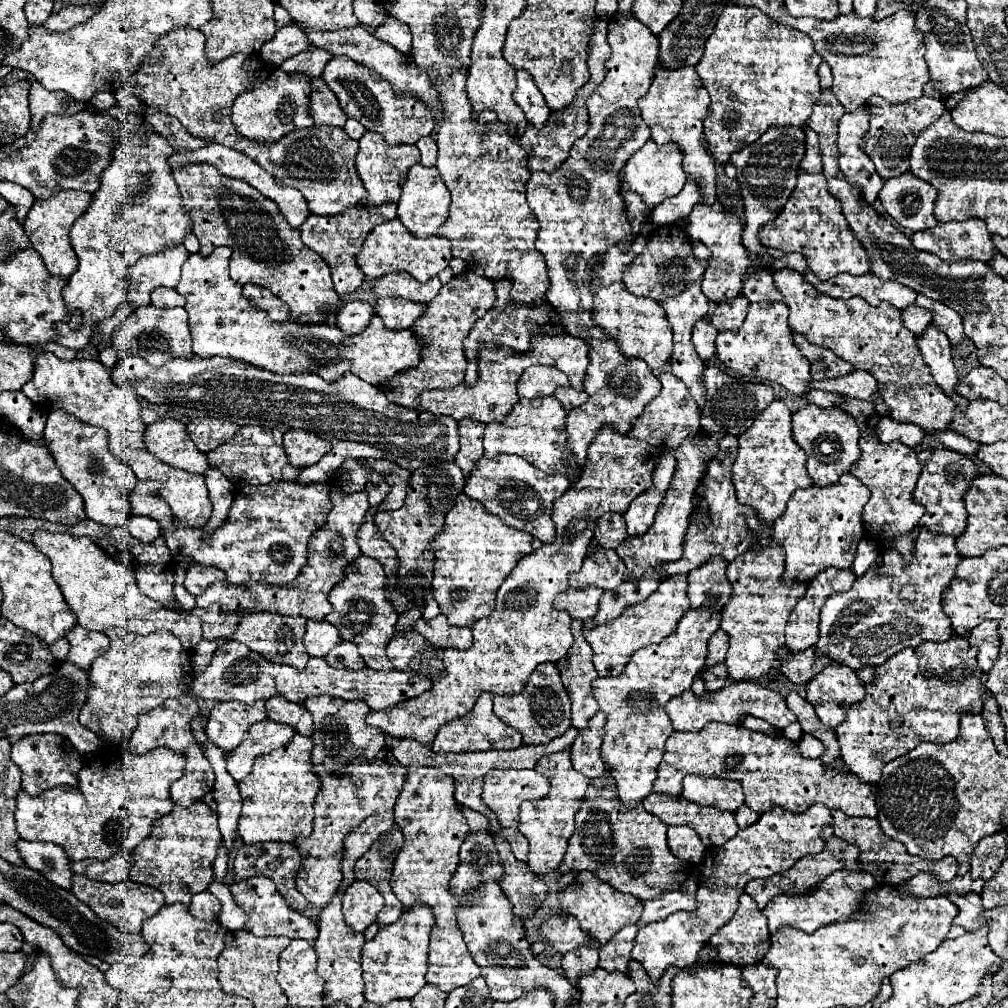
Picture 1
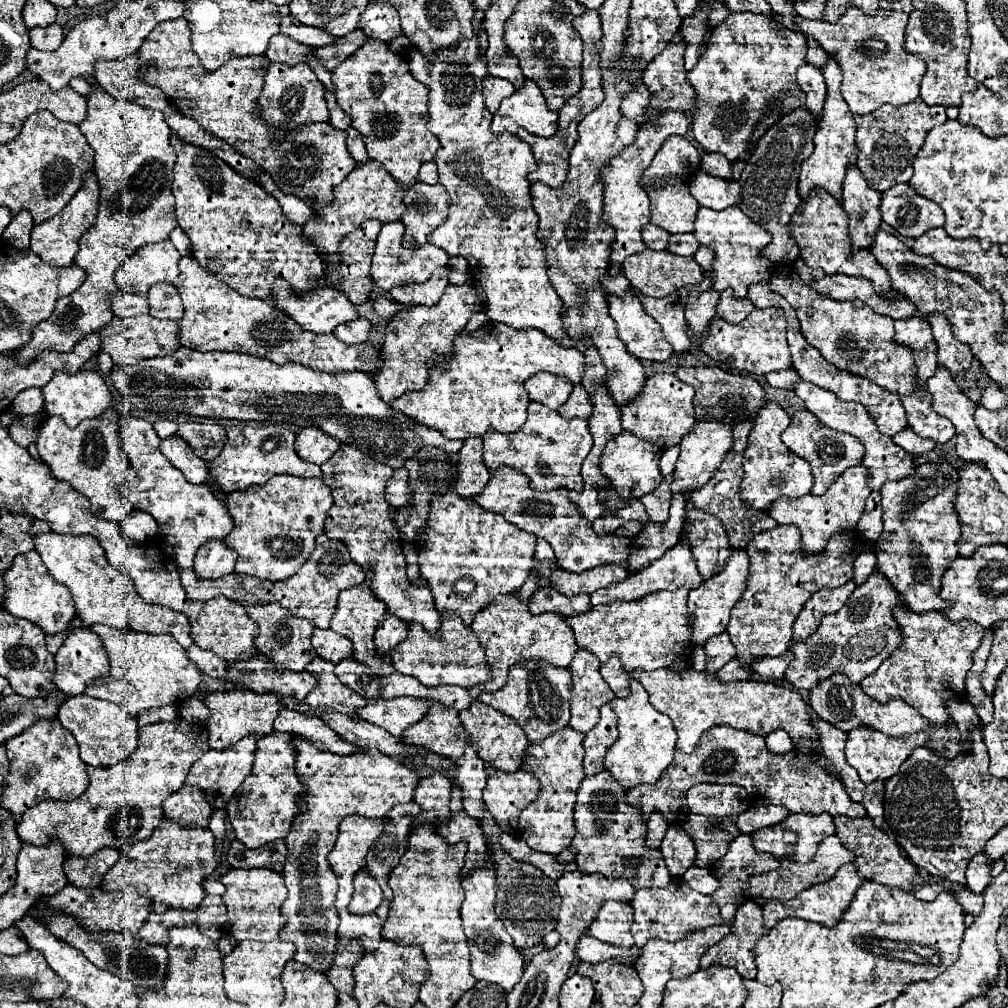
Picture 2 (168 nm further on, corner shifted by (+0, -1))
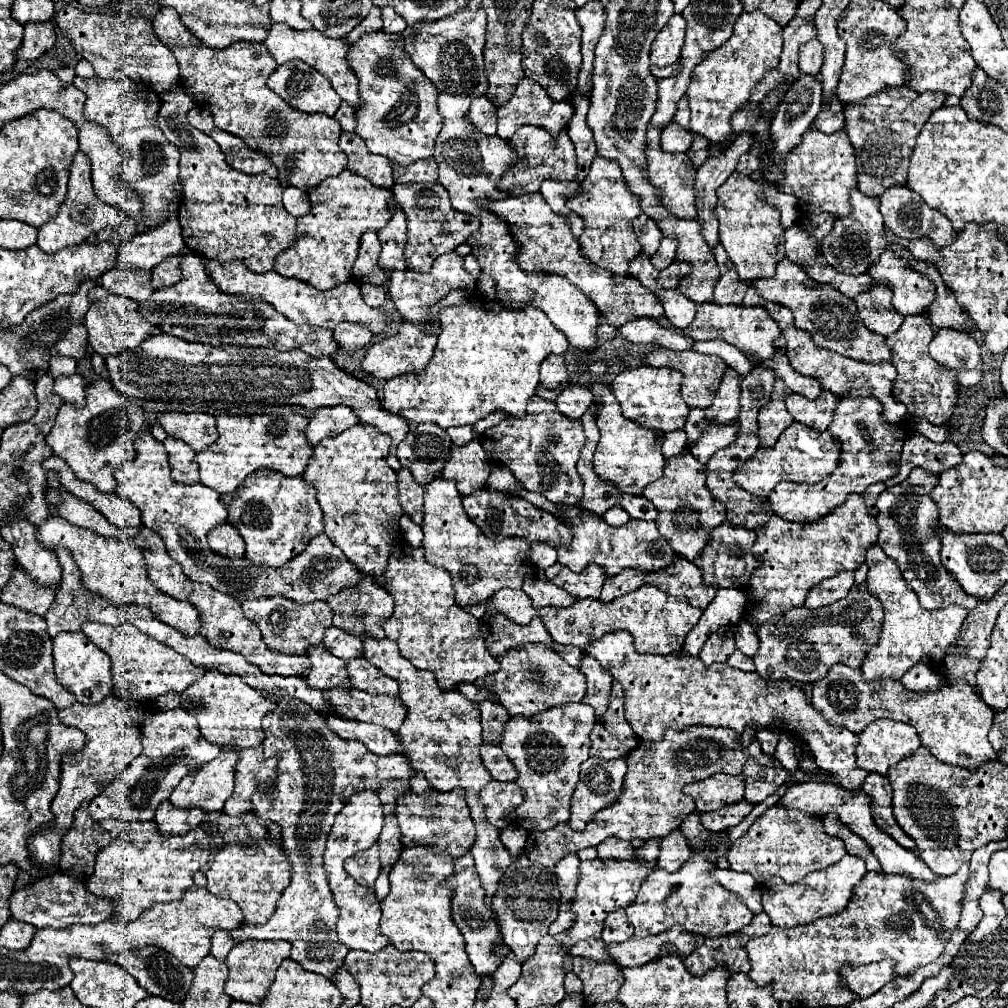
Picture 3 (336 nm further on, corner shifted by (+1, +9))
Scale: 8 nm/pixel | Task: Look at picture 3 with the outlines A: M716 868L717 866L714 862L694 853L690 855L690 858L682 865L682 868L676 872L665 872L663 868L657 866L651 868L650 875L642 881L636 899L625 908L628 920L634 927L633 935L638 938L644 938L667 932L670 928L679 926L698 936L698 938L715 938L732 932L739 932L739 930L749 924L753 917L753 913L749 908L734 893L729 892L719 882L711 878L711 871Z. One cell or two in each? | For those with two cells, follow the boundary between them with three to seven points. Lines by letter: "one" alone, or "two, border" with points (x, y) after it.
A: one

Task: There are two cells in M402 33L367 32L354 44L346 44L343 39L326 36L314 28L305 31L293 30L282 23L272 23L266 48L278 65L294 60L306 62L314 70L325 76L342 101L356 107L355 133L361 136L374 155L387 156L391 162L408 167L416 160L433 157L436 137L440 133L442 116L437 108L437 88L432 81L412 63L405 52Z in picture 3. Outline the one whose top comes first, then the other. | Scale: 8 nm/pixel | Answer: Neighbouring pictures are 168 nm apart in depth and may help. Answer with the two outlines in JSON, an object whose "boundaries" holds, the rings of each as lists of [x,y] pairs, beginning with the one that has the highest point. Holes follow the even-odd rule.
{"boundaries":[[[[272,23],[272,28],[266,41],[266,48],[268,48],[268,52],[272,54],[274,61],[278,65],[287,64],[287,62],[294,60],[306,62],[306,64],[309,64],[314,70],[318,70],[322,76],[325,76],[330,81],[331,87],[340,95],[342,101],[346,101],[348,104],[354,105],[354,107],[360,106],[358,79],[356,79],[356,75],[346,62],[349,44],[346,44],[343,39],[329,38],[325,32],[319,32],[319,30],[314,28],[297,31],[282,23]]],[[[367,32],[349,45],[346,62],[358,79],[358,95],[361,99],[360,106],[356,107],[355,133],[361,136],[372,154],[387,156],[393,164],[408,167],[416,160],[433,157],[443,119],[438,113],[436,85],[412,63],[404,46],[402,33]]]]}

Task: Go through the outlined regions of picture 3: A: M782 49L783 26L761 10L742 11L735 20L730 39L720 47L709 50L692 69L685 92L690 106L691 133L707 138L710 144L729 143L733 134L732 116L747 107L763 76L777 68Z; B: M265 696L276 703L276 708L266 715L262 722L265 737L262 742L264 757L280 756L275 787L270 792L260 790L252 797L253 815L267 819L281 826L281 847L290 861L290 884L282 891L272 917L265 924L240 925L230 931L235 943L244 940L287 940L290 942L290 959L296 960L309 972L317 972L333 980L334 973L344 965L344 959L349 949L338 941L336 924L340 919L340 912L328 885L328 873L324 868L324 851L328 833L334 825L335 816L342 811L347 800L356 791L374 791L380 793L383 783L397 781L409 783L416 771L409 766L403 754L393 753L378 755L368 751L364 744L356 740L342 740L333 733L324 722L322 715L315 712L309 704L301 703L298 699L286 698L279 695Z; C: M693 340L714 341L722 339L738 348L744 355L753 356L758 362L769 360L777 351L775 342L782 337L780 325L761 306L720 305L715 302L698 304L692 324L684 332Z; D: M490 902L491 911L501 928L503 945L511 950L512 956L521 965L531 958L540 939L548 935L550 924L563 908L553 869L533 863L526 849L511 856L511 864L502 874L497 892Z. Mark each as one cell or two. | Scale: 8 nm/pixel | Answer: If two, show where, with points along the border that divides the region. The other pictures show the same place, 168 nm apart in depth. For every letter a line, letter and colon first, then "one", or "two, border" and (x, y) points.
A: one
B: one
C: one
D: one

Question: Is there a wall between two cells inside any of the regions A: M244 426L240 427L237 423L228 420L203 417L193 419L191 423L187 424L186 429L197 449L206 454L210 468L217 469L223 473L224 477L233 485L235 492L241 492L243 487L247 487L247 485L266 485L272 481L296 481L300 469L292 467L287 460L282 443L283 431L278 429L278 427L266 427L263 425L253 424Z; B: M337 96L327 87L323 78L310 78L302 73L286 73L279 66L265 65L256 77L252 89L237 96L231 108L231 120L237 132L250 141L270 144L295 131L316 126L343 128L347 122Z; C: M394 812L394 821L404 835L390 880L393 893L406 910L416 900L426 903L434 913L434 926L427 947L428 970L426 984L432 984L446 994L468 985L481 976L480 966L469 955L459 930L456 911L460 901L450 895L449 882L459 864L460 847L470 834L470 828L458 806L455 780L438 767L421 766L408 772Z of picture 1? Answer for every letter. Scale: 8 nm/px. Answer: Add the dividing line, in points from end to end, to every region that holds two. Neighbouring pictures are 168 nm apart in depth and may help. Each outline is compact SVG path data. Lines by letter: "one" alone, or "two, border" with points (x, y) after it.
A: two, border (240, 427), (229, 440), (205, 453)
B: two, border (310, 78), (307, 111), (314, 124)
C: one

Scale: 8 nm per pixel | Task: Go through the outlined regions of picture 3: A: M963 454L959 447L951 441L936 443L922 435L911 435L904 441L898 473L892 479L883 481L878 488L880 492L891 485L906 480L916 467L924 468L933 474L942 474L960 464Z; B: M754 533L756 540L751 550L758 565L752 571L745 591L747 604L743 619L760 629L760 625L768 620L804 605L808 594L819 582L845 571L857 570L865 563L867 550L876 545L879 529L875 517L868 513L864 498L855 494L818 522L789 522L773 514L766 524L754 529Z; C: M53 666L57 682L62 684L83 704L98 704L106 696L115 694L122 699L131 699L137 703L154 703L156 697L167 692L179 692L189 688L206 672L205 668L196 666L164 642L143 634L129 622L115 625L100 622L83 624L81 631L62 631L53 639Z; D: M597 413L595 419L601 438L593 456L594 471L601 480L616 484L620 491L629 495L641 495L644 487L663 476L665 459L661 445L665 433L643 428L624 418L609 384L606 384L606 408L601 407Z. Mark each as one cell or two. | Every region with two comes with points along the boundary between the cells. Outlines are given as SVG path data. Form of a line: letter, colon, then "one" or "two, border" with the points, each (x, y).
A: one
B: one
C: two, border (80, 631), (109, 658), (110, 669), (113, 675), (113, 692)
D: one

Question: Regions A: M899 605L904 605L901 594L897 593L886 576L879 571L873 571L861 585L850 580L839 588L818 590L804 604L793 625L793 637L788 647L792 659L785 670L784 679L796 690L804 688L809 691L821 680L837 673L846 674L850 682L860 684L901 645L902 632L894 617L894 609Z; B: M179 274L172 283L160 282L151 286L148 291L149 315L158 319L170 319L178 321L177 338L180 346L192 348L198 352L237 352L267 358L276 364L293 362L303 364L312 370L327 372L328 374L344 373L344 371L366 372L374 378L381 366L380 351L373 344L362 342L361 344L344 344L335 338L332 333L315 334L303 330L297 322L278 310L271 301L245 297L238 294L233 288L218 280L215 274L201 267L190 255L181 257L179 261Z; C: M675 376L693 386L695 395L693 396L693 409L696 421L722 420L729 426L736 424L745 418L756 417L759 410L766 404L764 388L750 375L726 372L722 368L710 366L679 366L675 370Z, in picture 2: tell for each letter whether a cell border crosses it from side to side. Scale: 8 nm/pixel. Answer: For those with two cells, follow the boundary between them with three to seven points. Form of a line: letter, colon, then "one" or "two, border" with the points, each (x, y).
A: two, border (858, 585), (837, 611), (826, 614), (821, 619), (812, 633), (799, 640), (792, 638)
B: two, border (172, 283), (179, 298), (179, 305), (183, 311), (179, 320)
C: one

